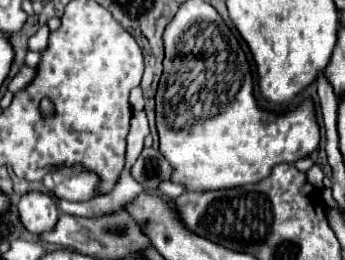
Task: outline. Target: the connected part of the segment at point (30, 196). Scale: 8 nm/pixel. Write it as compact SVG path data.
M30 190L18 200L18 212L22 224L28 228L28 232L34 234L52 230L60 216L52 196L38 190Z

